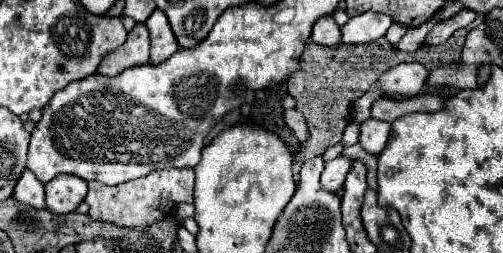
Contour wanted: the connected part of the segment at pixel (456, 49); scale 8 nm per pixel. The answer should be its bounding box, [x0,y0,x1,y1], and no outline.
[287,29,465,163]

